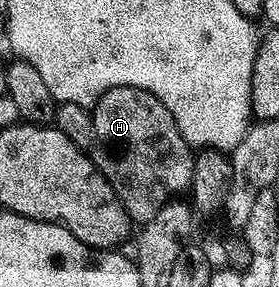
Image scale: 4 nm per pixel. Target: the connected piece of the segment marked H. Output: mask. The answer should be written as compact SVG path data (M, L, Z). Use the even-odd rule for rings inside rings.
M119 86L102 94L91 109L93 165L115 190L130 221L143 226L163 205L180 197L192 182L194 149L179 134L179 126L155 94L135 86Z

